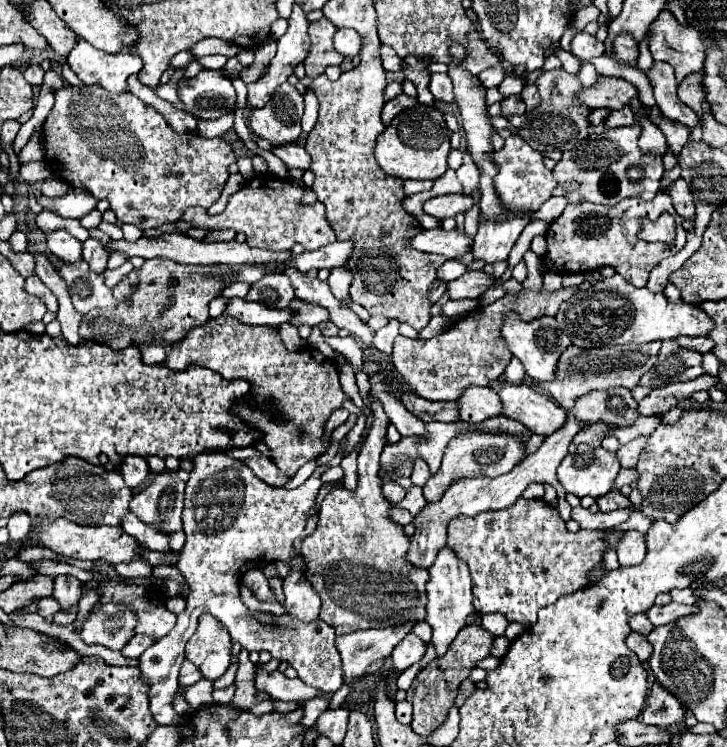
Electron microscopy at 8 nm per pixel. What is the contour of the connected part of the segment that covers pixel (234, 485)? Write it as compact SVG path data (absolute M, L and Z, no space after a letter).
M200 454L194 458L182 512L186 544L178 560L178 570L190 584L186 610L178 614L174 630L138 658L140 678L150 686L150 712L158 724L176 726L180 722L180 716L172 708L172 698L178 692L184 646L196 632L200 614L206 612L228 628L232 642L238 642L248 652L268 650L274 658L286 660L308 686L332 694L344 684L342 658L336 650L336 634L330 624L324 620L306 624L288 614L276 618L270 612L256 612L246 608L238 594L238 580L246 570L254 566L264 568L276 560L294 568L300 560L300 554L294 550L294 540L306 528L308 512L314 508L318 490L322 488L320 477L328 467L328 464L317 467L302 486L288 490L262 482L242 460L234 460L228 454Z

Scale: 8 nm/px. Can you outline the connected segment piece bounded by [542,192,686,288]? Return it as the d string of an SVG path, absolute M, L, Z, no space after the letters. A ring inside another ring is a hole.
M658 192L654 200L644 202L640 198L626 198L618 202L616 206L604 206L604 204L568 204L564 212L550 224L546 232L548 252L542 258L546 268L552 268L552 272L558 274L582 274L592 272L602 266L612 266L620 276L624 276L630 284L636 288L644 288L648 282L648 276L656 264L660 264L664 258L670 258L678 254L686 244L686 230L680 224L680 216L676 216L676 210L672 206L672 200L666 192ZM670 212L676 222L676 238L674 246L650 246L648 242L638 242L638 220L640 218L658 218L658 214Z

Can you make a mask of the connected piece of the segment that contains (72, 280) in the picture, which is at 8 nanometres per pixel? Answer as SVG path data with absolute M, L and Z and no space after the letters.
M80 260L74 264L60 264L58 272L68 284L68 292L76 312L88 314L92 308L116 306L116 298L112 296L112 290L106 288L104 276L90 272L86 262Z

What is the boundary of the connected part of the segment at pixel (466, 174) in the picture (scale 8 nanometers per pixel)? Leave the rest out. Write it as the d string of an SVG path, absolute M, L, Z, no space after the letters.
M464 150L464 162L456 170L456 174L458 174L458 180L462 184L462 194L470 196L478 188L480 172L478 172L478 168L476 168L476 164L474 164L474 160L472 160L472 156L470 156L468 150Z

